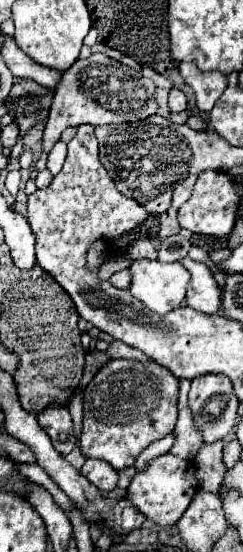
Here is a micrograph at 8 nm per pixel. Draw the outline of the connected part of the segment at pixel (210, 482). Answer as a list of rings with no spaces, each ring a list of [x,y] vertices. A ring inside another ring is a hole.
[[[217,440],[213,444],[203,444],[195,456],[195,468],[197,468],[197,478],[199,478],[199,486],[209,490],[209,492],[219,492],[221,484],[223,484],[223,476],[227,472],[223,460],[221,460],[221,452],[223,450],[223,442]]]

